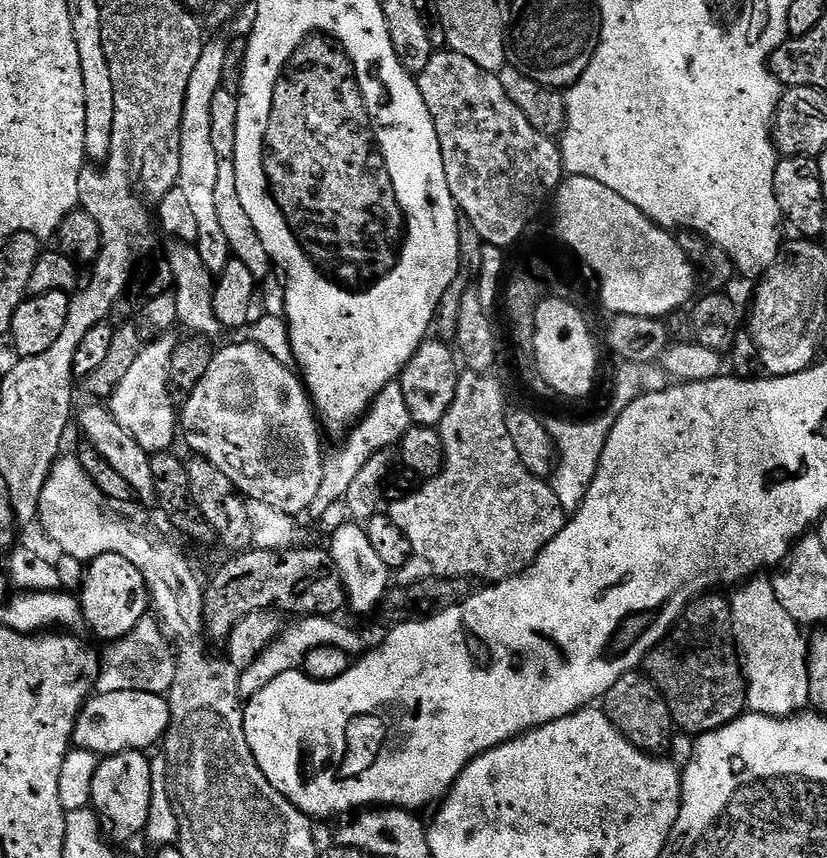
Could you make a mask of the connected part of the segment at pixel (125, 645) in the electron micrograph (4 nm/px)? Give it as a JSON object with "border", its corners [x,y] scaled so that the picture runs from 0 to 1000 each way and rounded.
{"border":[[[187,717],[173,718],[145,746],[137,746],[123,760],[121,786],[116,790],[115,805],[120,809],[139,809],[141,804],[172,804],[181,809],[201,809],[208,803],[210,760],[206,747],[198,742],[198,734]]]}

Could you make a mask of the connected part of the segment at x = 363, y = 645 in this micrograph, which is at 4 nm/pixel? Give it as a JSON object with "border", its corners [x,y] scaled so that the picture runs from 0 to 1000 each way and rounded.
{"border":[[[369,718],[359,721],[359,727],[353,727],[342,733],[326,749],[323,749],[313,765],[300,779],[291,782],[289,793],[289,809],[291,816],[299,818],[305,816],[307,809],[317,801],[324,800],[337,786],[359,782],[369,769],[375,758],[382,758],[385,753],[404,753],[414,758],[423,767],[433,767],[446,759],[447,749],[435,737],[410,727],[410,721],[400,718]]]}

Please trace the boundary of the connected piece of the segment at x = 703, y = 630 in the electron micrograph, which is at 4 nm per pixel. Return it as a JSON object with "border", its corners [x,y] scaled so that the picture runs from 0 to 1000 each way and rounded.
{"border":[[[852,692],[838,700],[830,713],[832,738],[827,746],[804,744],[793,754],[784,759],[776,775],[788,798],[803,811],[804,818],[813,829],[813,841],[819,850],[833,853],[837,860],[845,860],[854,853],[867,853],[885,839],[901,833],[904,825],[904,795],[900,790],[900,781],[890,745],[885,738],[885,705],[875,692]]]}

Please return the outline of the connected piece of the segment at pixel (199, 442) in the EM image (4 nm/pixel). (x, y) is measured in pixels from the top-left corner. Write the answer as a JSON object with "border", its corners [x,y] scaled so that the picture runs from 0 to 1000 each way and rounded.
{"border":[[[294,400],[281,401],[268,408],[266,406],[249,436],[245,436],[232,457],[226,458],[224,466],[227,467],[222,476],[220,471],[215,485],[220,513],[233,522],[231,526],[236,530],[247,531],[264,548],[268,548],[278,557],[287,575],[301,583],[319,585],[331,594],[358,604],[371,598],[389,564],[394,527],[387,523],[388,495],[364,439],[352,428],[336,422],[317,403]]]}

